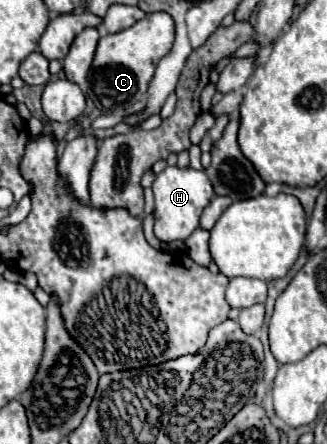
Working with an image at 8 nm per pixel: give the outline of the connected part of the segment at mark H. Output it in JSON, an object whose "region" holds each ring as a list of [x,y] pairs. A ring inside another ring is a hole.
{"region":[[[177,165],[165,167],[161,173],[157,173],[151,189],[153,189],[153,197],[155,197],[155,235],[163,243],[187,239],[199,227],[201,211],[215,197],[205,171],[199,171],[193,167],[181,169]]]}

